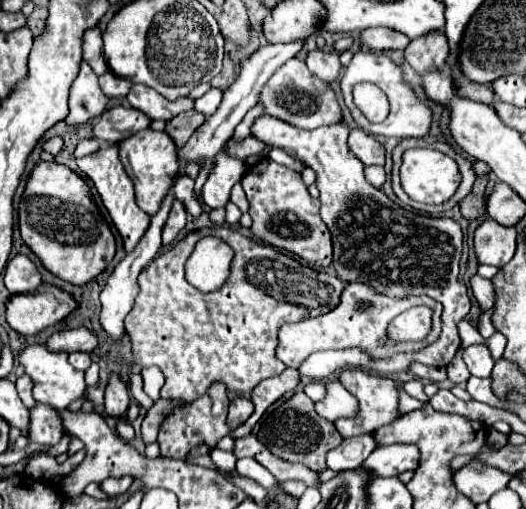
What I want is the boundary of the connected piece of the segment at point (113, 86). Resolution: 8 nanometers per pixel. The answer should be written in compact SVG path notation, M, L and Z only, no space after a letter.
M106 71L104 75L100 75L98 81L100 81L100 87L104 89L104 93L110 99L122 99L122 97L126 97L128 95L128 89L132 87L132 81L122 79L122 77L116 77L110 71Z

